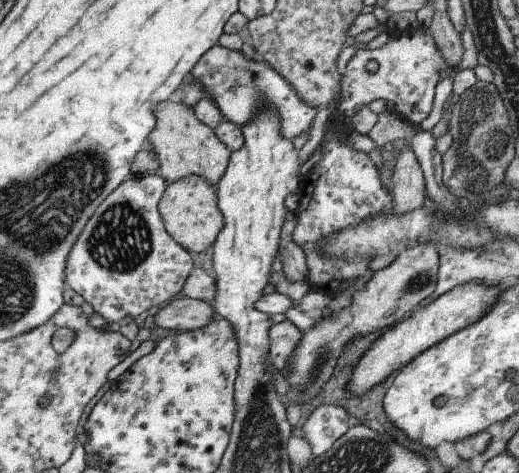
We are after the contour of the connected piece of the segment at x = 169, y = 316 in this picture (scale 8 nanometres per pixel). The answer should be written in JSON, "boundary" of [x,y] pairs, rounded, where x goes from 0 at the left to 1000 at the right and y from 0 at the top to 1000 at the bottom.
{"boundary":[[[368,630],[331,632],[295,668],[299,698],[380,698],[393,691],[410,662],[407,643]]]}

